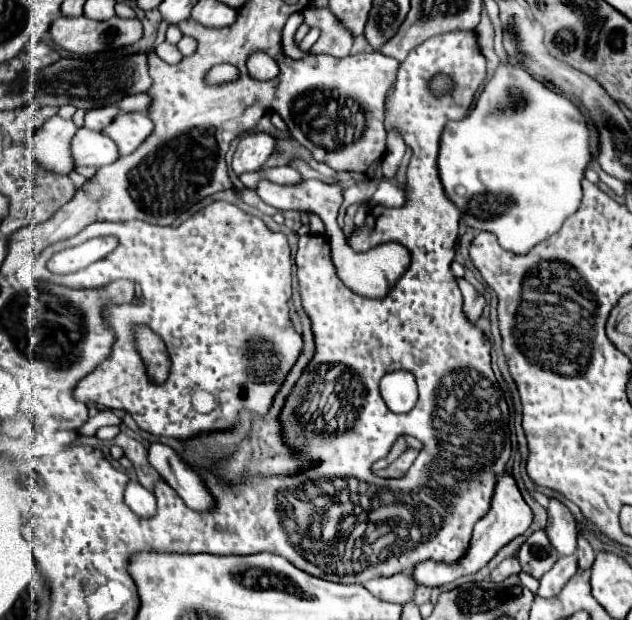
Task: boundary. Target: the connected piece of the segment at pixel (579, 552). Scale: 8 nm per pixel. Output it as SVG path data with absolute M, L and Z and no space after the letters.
M580 533L580 535L578 535L578 549L576 549L576 557L578 557L578 565L580 565L580 569L590 569L590 567L592 567L592 563L594 563L596 553L594 553L592 545L588 543L588 539L584 537L584 533Z

